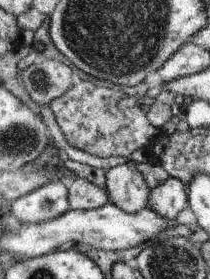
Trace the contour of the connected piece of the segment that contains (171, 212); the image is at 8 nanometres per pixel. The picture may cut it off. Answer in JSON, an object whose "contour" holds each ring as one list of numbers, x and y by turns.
{"contour":[[168,177,165,182,150,189,149,206,169,222,175,222,177,214,188,206,189,194,184,185,181,179]]}

